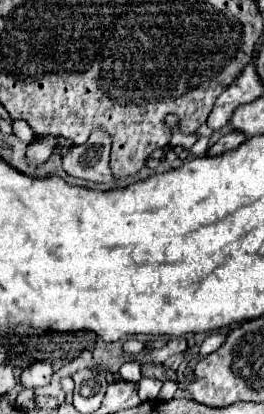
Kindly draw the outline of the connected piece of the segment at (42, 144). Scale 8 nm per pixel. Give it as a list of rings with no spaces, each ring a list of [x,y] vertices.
[[[36,135],[36,139],[26,147],[26,161],[32,167],[40,167],[46,163],[56,147],[56,137],[52,135]]]

